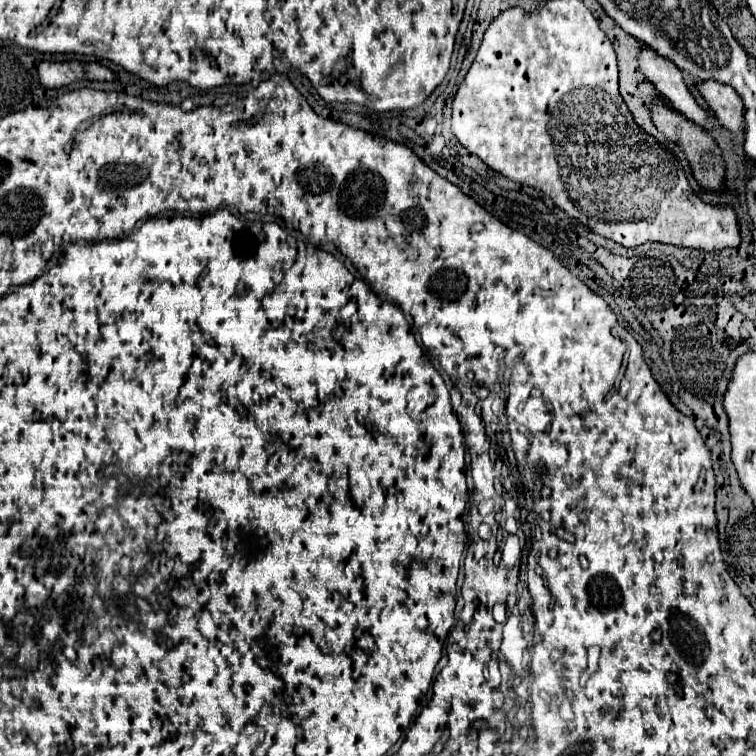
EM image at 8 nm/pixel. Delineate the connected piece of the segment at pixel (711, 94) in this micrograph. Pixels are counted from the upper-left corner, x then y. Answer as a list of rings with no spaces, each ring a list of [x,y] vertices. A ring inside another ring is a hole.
[[[716,80],[698,82],[698,90],[716,118],[720,118],[732,134],[742,138],[746,132],[746,108],[740,94],[732,86]]]

